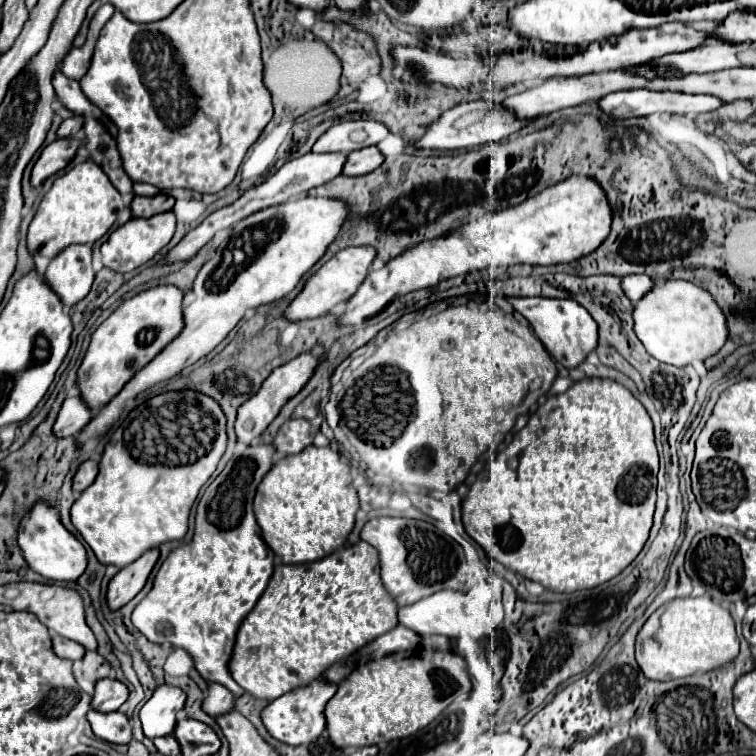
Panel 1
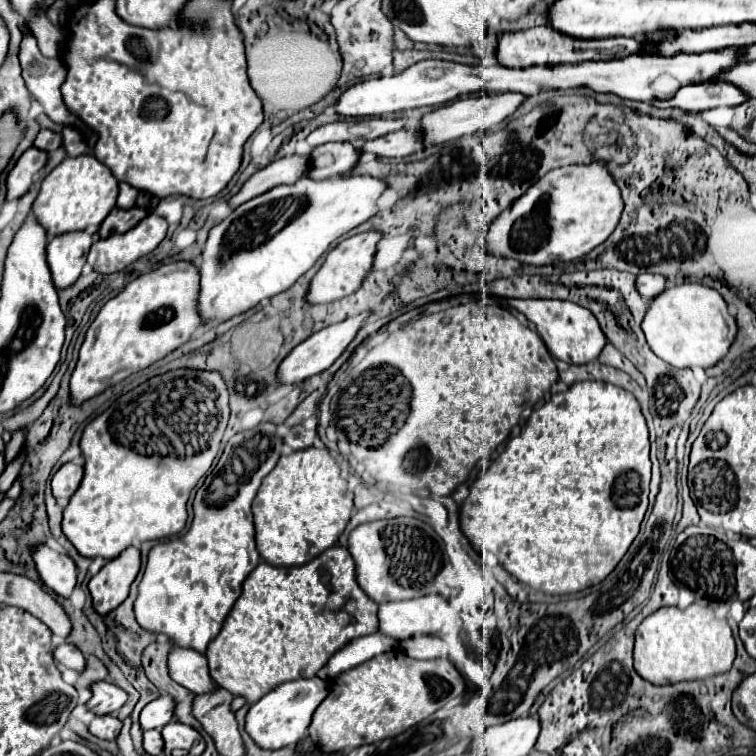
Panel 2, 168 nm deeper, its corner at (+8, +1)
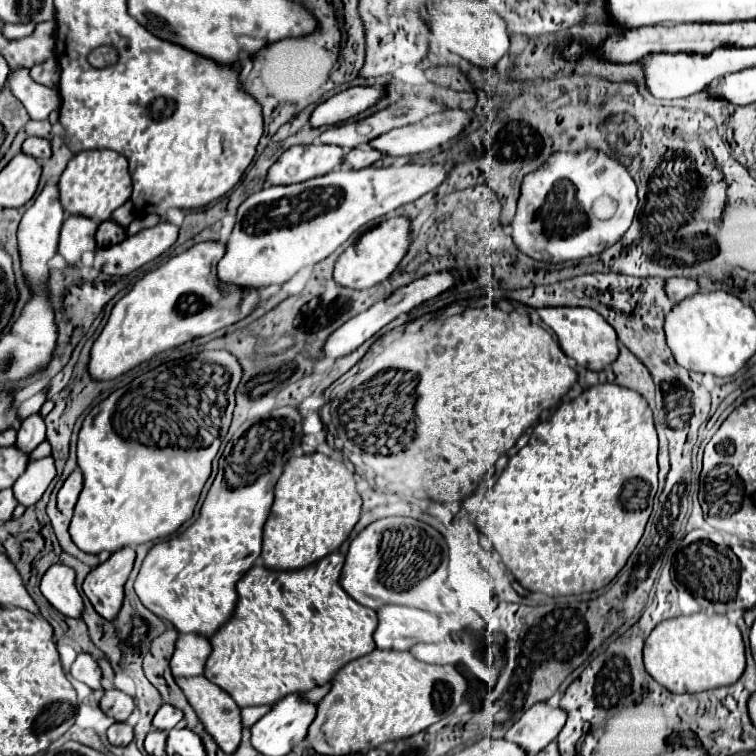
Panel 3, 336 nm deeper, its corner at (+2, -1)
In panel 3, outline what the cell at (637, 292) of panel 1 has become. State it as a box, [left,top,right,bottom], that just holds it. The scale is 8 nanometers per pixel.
[665,277,697,303]

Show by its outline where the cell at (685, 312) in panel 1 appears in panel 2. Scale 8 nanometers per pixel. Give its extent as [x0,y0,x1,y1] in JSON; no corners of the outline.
[643,283,737,367]

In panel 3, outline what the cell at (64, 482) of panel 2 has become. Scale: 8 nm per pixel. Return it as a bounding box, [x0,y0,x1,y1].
[57,469,83,515]

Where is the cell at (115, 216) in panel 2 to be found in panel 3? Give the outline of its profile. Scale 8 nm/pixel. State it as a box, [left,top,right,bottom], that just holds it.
[95,219,127,249]

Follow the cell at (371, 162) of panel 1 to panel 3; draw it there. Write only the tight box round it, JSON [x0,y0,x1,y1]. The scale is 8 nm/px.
[267,145,343,185]

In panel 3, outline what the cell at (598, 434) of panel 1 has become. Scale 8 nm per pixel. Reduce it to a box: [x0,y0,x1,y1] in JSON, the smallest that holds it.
[477,385,657,597]

